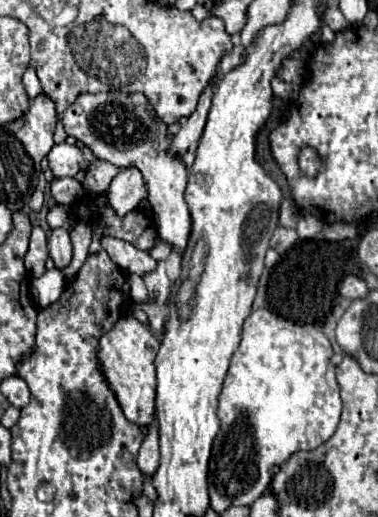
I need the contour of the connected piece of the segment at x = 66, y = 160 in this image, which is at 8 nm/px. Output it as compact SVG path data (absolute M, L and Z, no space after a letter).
M66 142L56 144L50 150L48 160L50 160L50 168L56 178L76 176L76 172L80 172L80 170L88 172L88 168L90 168L90 162L84 158L82 150L78 146L70 146Z

